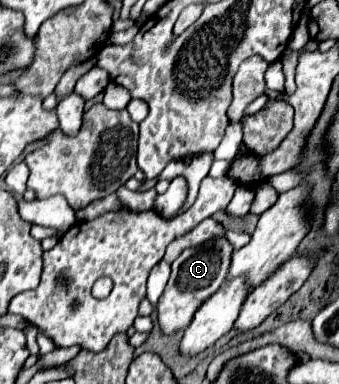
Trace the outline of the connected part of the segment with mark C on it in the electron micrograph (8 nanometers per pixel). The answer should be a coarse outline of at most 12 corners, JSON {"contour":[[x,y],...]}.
{"contour":[[232,244],[184,250],[156,306],[162,332],[178,332],[224,284]]}

